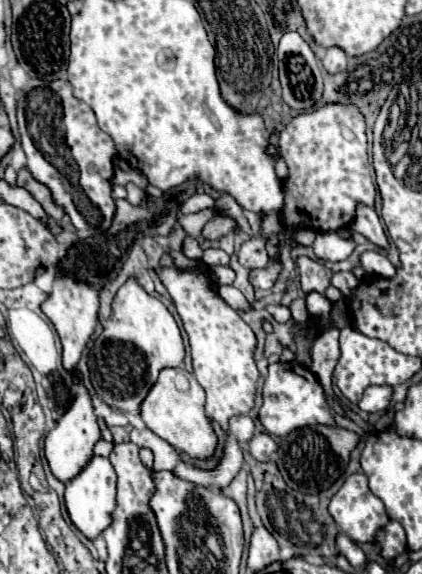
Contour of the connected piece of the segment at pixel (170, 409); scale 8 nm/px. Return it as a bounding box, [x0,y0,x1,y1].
[140,367,216,459]

